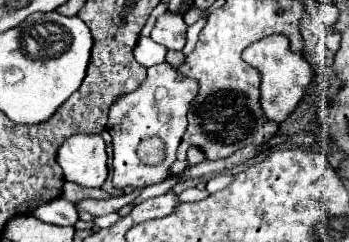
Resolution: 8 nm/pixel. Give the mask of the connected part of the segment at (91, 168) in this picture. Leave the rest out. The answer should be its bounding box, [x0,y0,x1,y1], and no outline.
[58,134,106,188]

